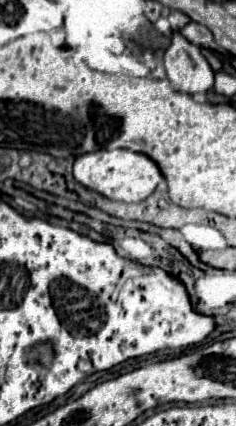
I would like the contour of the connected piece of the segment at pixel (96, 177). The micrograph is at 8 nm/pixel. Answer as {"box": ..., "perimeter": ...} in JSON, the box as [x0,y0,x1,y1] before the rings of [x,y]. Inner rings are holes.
{"box":[74,148,162,202],"perimeter":[[[100,148],[95,152],[88,152],[76,158],[74,162],[74,178],[86,186],[88,190],[94,190],[110,200],[120,200],[120,202],[142,202],[148,198],[154,188],[162,180],[162,172],[152,162],[148,156],[130,152],[130,150],[118,149],[109,150],[109,148]]]}

